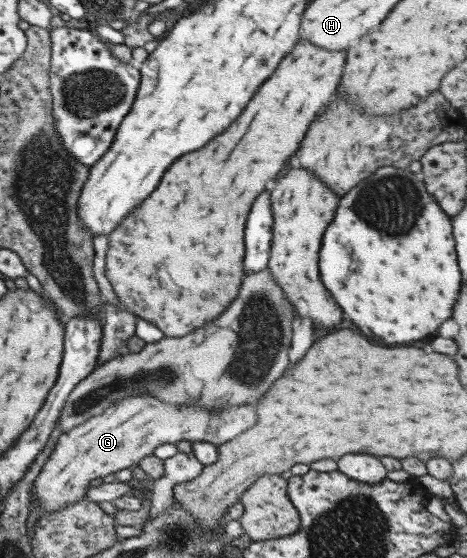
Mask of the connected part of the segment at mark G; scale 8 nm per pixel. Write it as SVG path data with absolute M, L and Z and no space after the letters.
M152 395L120 399L104 413L88 419L58 438L48 462L40 470L31 489L42 503L40 518L86 499L85 491L92 479L104 478L116 471L137 466L164 443L175 445L178 441L204 441L218 447L248 431L254 421L256 413L250 405L206 411L200 407L169 406Z

